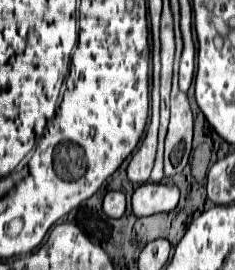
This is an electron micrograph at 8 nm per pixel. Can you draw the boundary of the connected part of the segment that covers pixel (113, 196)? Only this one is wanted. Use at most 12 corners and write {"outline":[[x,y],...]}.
{"outline":[[107,191],[103,213],[117,219],[125,213],[125,195]]}

